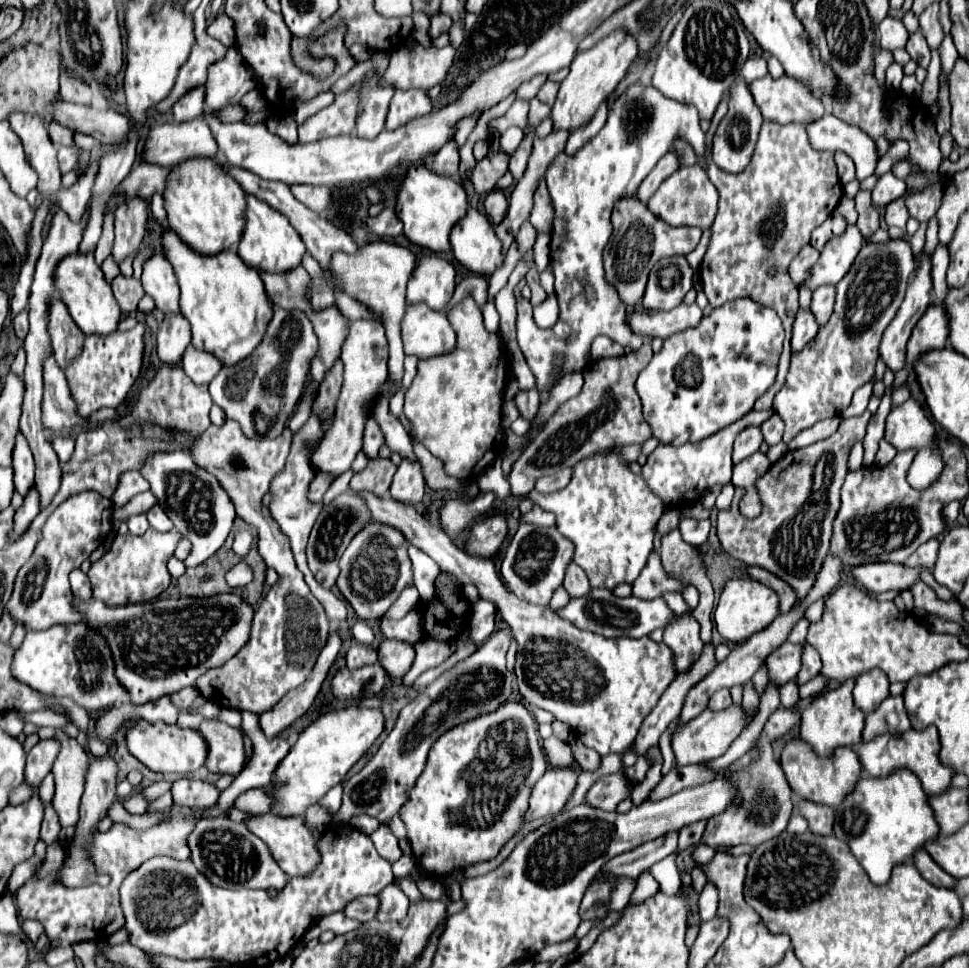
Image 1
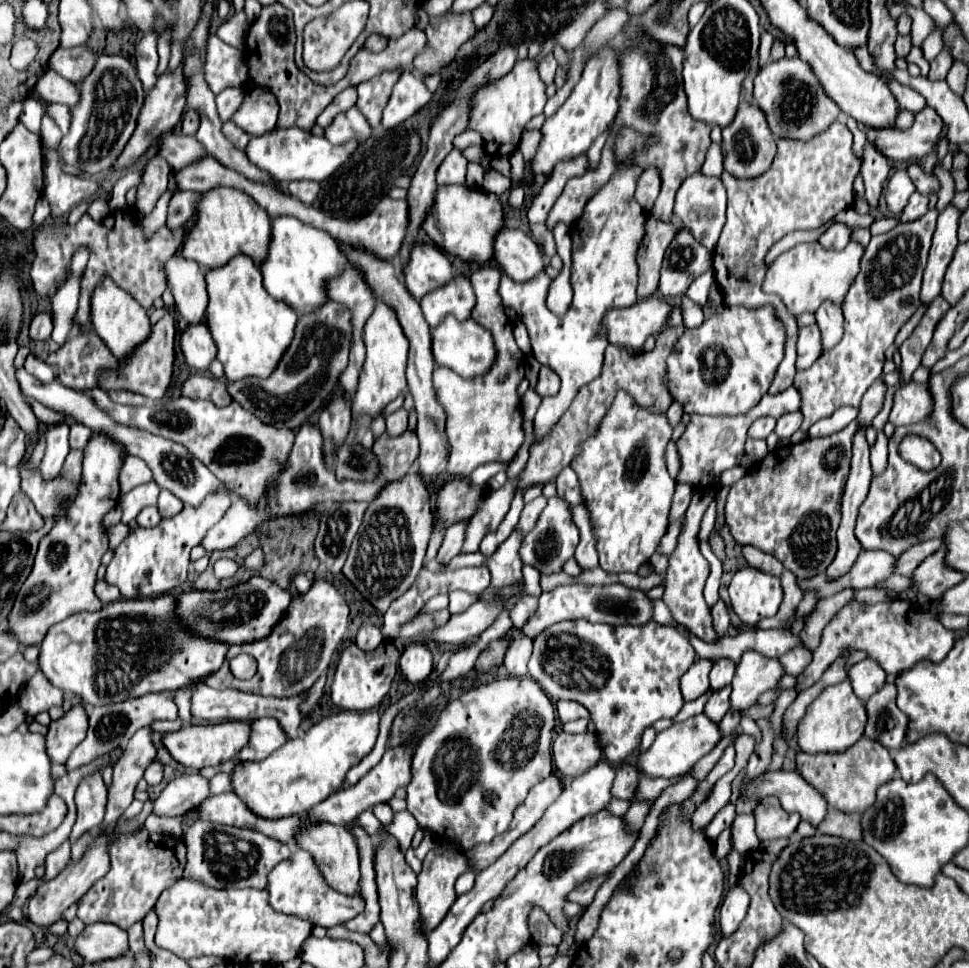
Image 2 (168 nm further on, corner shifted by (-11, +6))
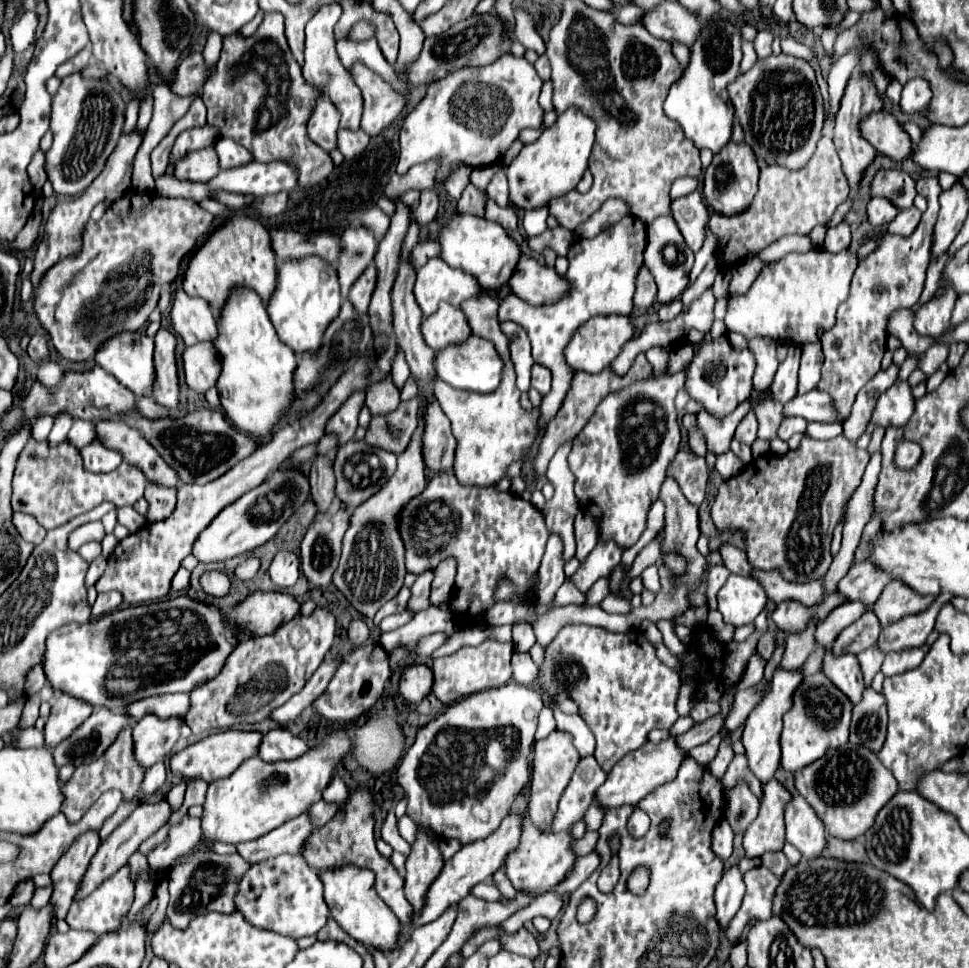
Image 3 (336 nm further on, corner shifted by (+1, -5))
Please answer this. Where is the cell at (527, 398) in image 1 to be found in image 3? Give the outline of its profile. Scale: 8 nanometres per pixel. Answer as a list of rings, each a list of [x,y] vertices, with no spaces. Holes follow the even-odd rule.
[[[534,364],[532,366],[532,388],[536,388],[544,396],[550,392],[550,382],[552,382],[550,372],[544,366]]]

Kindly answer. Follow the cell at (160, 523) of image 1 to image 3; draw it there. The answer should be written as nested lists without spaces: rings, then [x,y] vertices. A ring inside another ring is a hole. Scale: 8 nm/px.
[[[146,484],[144,498],[150,504],[148,514],[146,514],[148,524],[154,524],[158,520],[166,520],[166,516],[170,516],[170,512],[174,512],[176,490],[170,490],[170,488],[164,488],[164,486],[156,486],[156,484]]]

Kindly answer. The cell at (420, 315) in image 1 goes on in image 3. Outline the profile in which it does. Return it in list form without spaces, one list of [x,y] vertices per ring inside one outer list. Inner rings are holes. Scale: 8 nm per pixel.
[[[472,334],[470,340],[466,340],[466,344],[454,344],[454,348],[446,348],[446,352],[436,352],[434,368],[436,368],[436,376],[454,388],[488,394],[488,392],[494,392],[496,386],[500,384],[502,358],[494,350],[492,342]]]

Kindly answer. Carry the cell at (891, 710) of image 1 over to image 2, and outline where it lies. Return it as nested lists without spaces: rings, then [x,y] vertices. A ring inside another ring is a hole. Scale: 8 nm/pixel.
[[[886,683],[866,701],[866,713],[866,737],[886,745],[890,751],[898,751],[904,745],[908,717],[896,707],[896,689],[892,683]]]

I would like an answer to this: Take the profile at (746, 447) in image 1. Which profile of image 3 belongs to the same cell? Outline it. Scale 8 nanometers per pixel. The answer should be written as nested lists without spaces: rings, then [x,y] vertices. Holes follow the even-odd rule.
[[[750,410],[750,414],[740,422],[734,438],[736,438],[738,442],[748,444],[748,446],[758,438],[758,420],[756,420],[756,416],[754,416],[752,410]]]

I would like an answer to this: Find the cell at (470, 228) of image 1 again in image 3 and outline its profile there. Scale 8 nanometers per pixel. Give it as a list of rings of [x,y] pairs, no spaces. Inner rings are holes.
[[[520,256],[514,274],[508,280],[508,288],[528,304],[548,304],[566,294],[568,282],[556,274],[554,268],[546,268],[534,258]]]

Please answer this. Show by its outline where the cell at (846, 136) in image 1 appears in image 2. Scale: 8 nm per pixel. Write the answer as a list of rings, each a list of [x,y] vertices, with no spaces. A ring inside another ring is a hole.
[[[924,107],[910,129],[868,129],[868,141],[874,141],[890,161],[912,161],[926,157],[942,139],[944,121],[934,109]]]

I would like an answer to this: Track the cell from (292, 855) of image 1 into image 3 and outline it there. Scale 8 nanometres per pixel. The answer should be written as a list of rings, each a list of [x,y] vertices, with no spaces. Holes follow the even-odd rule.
[[[344,864],[330,868],[330,872],[318,872],[318,876],[324,884],[324,900],[330,908],[330,916],[344,928],[346,934],[364,942],[366,946],[376,946],[382,950],[392,950],[396,946],[400,922],[376,894],[374,872],[354,868],[354,864]]]

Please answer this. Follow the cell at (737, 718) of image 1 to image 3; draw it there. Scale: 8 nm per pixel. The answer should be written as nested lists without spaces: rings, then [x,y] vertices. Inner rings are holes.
[[[674,736],[662,740],[660,744],[648,742],[642,748],[638,748],[638,752],[630,752],[630,756],[624,756],[610,770],[606,782],[596,792],[596,802],[602,808],[618,808],[618,806],[624,806],[624,804],[632,804],[632,806],[638,804],[654,788],[674,780],[674,776],[678,774],[678,768],[680,768],[684,758],[686,758],[686,752],[676,744]]]

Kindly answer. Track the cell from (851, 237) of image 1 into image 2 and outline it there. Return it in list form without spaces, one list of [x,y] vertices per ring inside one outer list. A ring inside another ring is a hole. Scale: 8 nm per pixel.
[[[818,241],[800,243],[792,247],[790,251],[782,253],[768,267],[764,283],[762,283],[762,291],[776,293],[794,317],[798,317],[804,311],[816,313],[824,301],[830,301],[832,305],[842,305],[844,295],[848,293],[850,285],[854,283],[860,271],[862,255],[864,255],[864,249],[856,241],[850,241],[850,245],[842,251],[824,249]]]

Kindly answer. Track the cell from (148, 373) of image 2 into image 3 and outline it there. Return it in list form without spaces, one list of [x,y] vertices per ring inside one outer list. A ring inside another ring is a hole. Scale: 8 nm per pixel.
[[[160,328],[156,332],[156,348],[154,348],[154,370],[156,382],[152,388],[152,400],[164,408],[176,408],[178,404],[178,372],[176,372],[176,338]]]

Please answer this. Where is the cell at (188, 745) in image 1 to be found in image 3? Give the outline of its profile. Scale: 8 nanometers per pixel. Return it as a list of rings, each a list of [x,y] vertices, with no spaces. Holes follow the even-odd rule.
[[[228,730],[228,732],[218,732],[212,736],[206,736],[204,740],[174,754],[170,758],[170,772],[180,778],[188,778],[188,780],[202,778],[206,782],[222,778],[222,776],[230,776],[244,760],[248,760],[256,754],[260,740],[262,740],[260,732],[240,732],[240,730]]]

